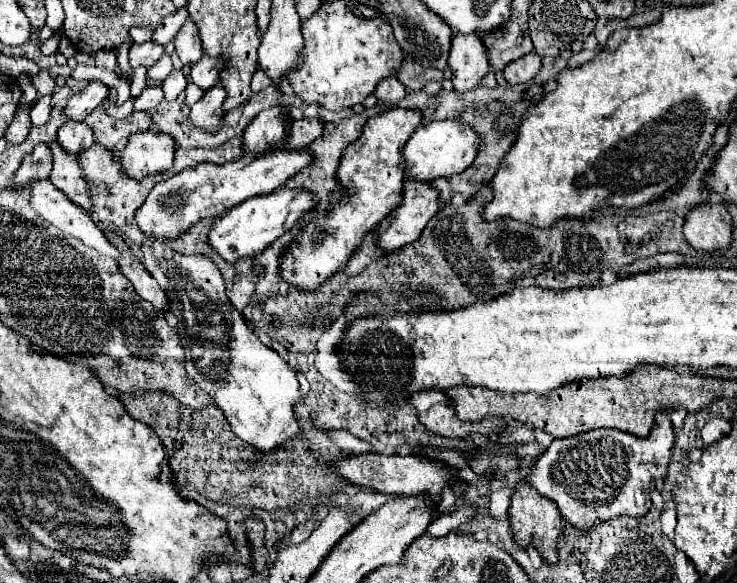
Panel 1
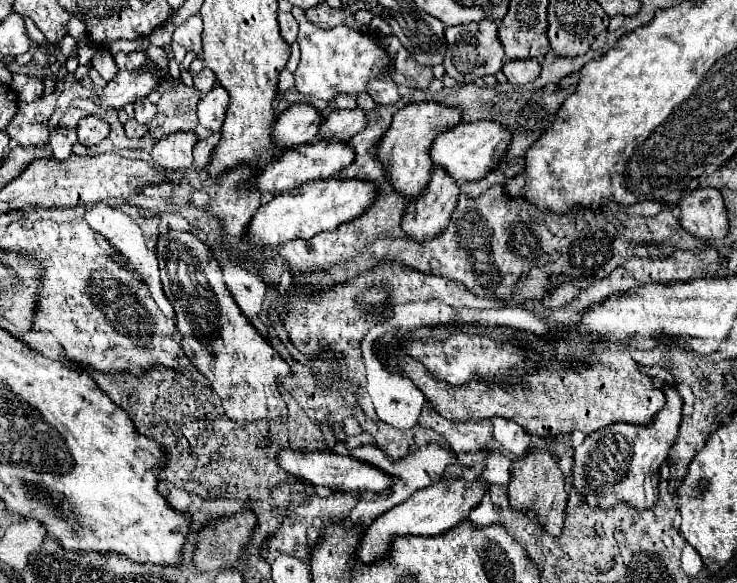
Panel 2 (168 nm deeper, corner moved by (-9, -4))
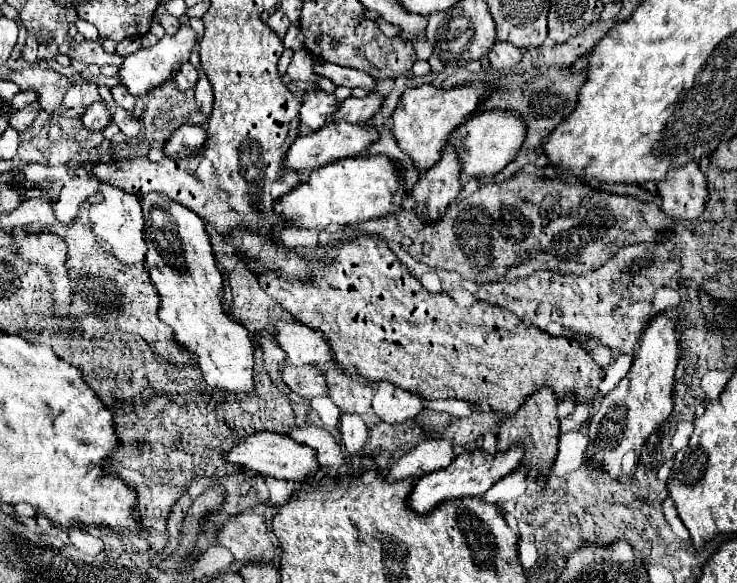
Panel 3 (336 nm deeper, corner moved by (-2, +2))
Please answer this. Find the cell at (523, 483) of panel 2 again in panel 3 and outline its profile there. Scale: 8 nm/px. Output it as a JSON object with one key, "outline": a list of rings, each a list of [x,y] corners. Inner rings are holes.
{"outline":[[[541,387],[531,397],[527,397],[527,401],[519,407],[517,413],[505,415],[501,419],[499,433],[497,433],[497,451],[505,451],[511,445],[521,443],[525,447],[525,455],[529,459],[537,459],[537,463],[521,463],[521,465],[527,467],[527,471],[533,473],[533,475],[549,473],[551,465],[553,465],[553,459],[555,459],[555,453],[557,453],[557,439],[559,439],[557,403],[559,401],[557,401],[551,387]]]}

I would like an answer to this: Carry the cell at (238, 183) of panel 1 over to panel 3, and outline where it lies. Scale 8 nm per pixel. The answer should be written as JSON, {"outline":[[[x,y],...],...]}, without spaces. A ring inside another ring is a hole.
{"outline":[[[333,121],[327,123],[325,127],[321,127],[319,131],[307,133],[307,135],[299,135],[295,139],[295,143],[291,145],[287,157],[285,157],[285,167],[287,169],[295,169],[297,173],[309,173],[317,167],[323,167],[331,161],[337,161],[341,157],[355,157],[361,155],[369,149],[369,145],[373,145],[379,139],[379,131],[371,125],[353,125],[353,123],[345,123],[345,121]]]}

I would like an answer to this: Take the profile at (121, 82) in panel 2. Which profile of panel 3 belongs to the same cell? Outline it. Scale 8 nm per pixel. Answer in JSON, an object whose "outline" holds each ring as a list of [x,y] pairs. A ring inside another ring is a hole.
{"outline":[[[183,23],[175,35],[165,35],[151,49],[139,49],[139,51],[131,53],[129,57],[125,57],[125,61],[121,65],[121,71],[119,71],[121,85],[125,85],[129,89],[129,93],[135,95],[135,97],[147,95],[151,89],[155,89],[161,83],[165,83],[165,81],[169,81],[169,79],[175,77],[175,73],[179,71],[181,63],[189,61],[189,55],[193,51],[195,43],[197,43],[195,31],[191,29],[189,23]]]}

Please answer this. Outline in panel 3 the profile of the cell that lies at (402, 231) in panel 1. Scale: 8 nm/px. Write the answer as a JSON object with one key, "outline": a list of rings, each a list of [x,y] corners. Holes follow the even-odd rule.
{"outline":[[[447,145],[441,161],[419,177],[421,181],[413,187],[413,199],[415,201],[427,199],[429,221],[439,219],[441,213],[447,209],[449,201],[459,195],[461,191],[459,175],[461,175],[459,157],[455,155],[453,147]]]}

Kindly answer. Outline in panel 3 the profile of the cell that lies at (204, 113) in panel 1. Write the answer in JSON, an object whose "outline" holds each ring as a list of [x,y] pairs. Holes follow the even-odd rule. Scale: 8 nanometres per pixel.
{"outline":[[[201,73],[197,85],[195,85],[195,99],[197,99],[197,107],[209,115],[211,109],[213,109],[213,89],[211,89],[211,83],[207,79],[205,73]]]}

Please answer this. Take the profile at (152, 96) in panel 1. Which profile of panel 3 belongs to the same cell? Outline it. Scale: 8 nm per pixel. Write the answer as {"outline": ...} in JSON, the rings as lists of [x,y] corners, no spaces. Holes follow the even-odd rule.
{"outline":[[[117,85],[117,87],[111,87],[111,95],[115,99],[115,103],[127,111],[133,111],[135,107],[135,97],[131,93],[127,93],[127,89],[123,89],[123,85]]]}

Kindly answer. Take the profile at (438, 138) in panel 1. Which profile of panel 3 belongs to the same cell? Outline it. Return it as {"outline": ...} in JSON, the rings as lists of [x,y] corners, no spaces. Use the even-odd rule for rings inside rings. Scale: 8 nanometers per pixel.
{"outline":[[[493,109],[493,111],[481,111],[475,113],[471,119],[467,119],[461,127],[451,137],[451,145],[459,153],[463,173],[469,177],[475,175],[497,175],[501,169],[505,169],[515,155],[519,153],[523,141],[525,141],[527,129],[523,125],[523,119],[515,111],[503,111],[503,109]],[[461,137],[467,139],[467,147],[459,141]]]}

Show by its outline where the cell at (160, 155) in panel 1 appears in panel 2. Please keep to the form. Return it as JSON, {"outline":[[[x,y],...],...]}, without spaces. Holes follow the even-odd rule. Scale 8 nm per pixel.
{"outline":[[[174,133],[160,139],[152,147],[152,159],[164,171],[184,171],[192,165],[192,147],[196,145],[194,133]]]}

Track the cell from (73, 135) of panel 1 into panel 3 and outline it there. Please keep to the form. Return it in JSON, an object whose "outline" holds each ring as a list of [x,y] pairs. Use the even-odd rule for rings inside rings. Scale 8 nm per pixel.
{"outline":[[[99,101],[99,103],[93,103],[93,105],[87,107],[81,121],[89,131],[103,131],[111,121],[111,111],[105,103]]]}

